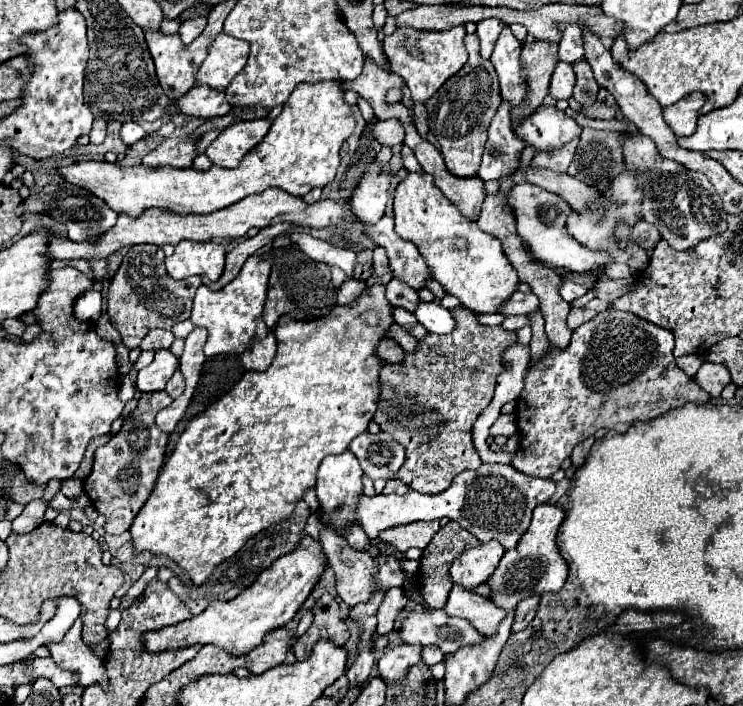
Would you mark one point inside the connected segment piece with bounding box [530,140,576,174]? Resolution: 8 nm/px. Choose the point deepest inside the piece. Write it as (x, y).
(558, 160)

